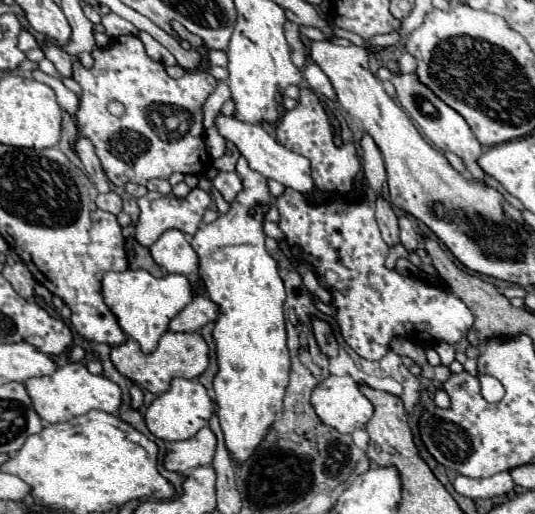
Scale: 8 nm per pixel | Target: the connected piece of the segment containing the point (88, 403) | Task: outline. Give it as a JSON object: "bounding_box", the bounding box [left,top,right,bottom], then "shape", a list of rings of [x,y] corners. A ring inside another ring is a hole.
{"bounding_box":[25,363,121,423],"shape":[[[67,363],[59,367],[53,375],[33,377],[25,381],[25,389],[33,401],[35,413],[47,423],[63,423],[77,415],[85,415],[91,409],[99,409],[115,415],[121,405],[119,385],[105,379],[103,375],[91,375],[83,363]]]}

